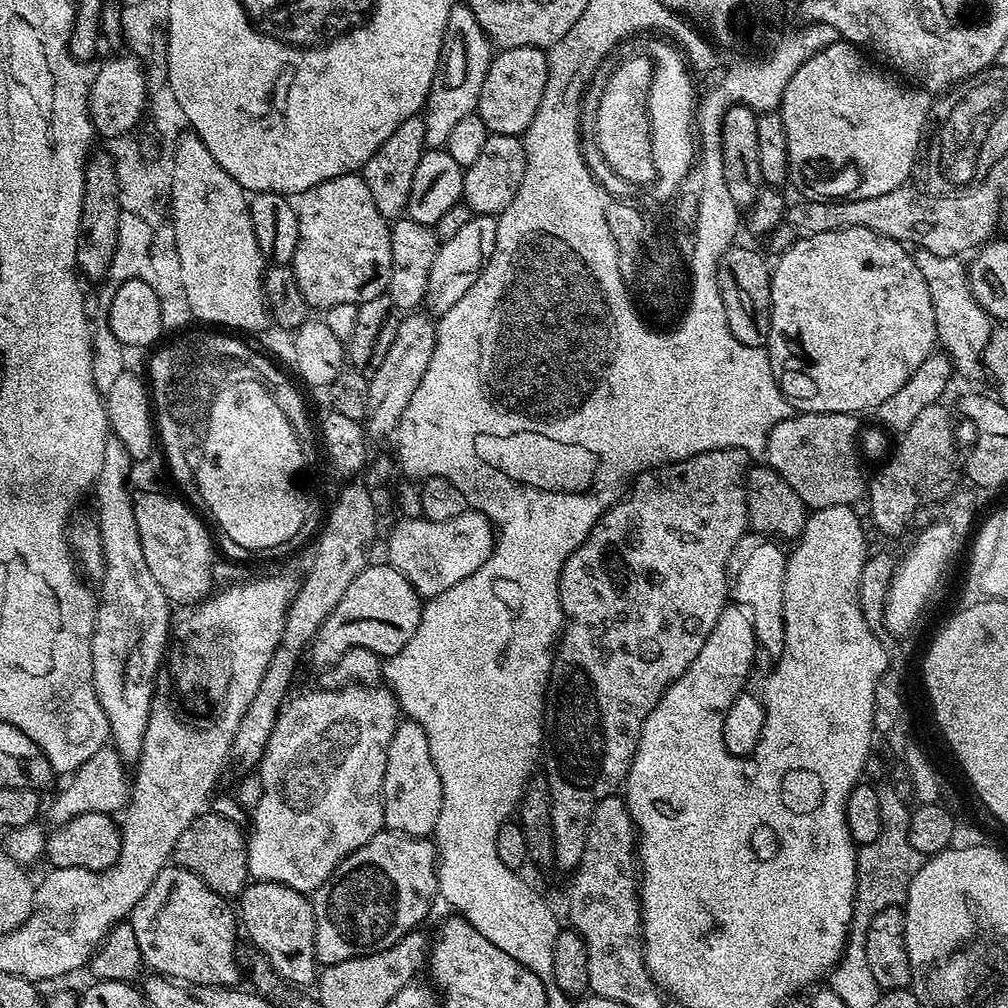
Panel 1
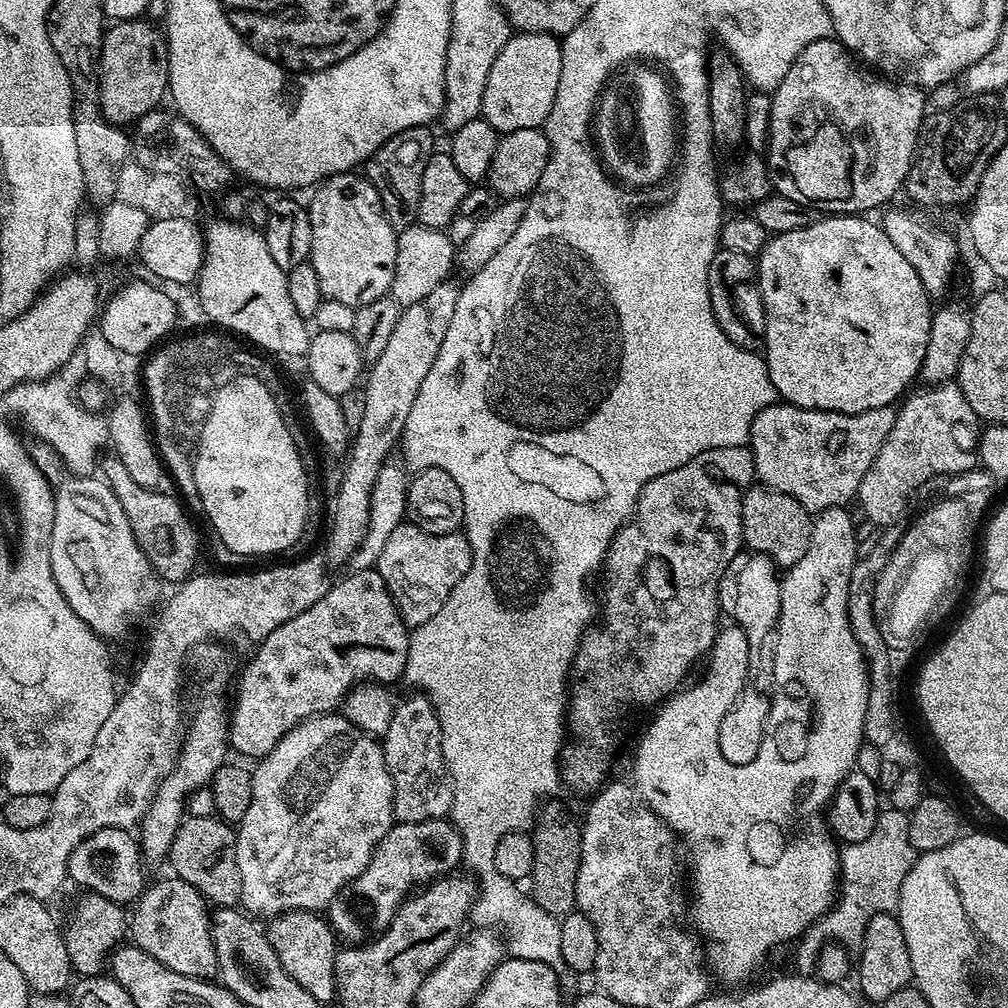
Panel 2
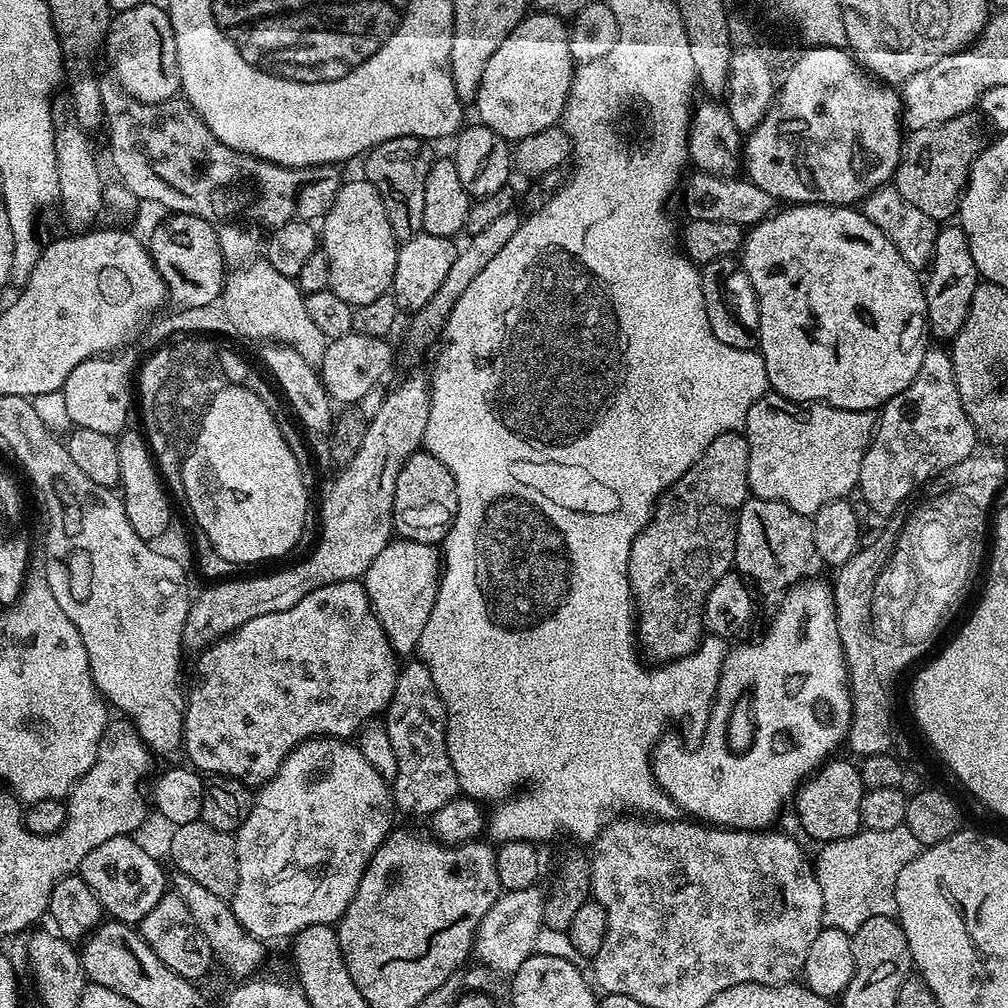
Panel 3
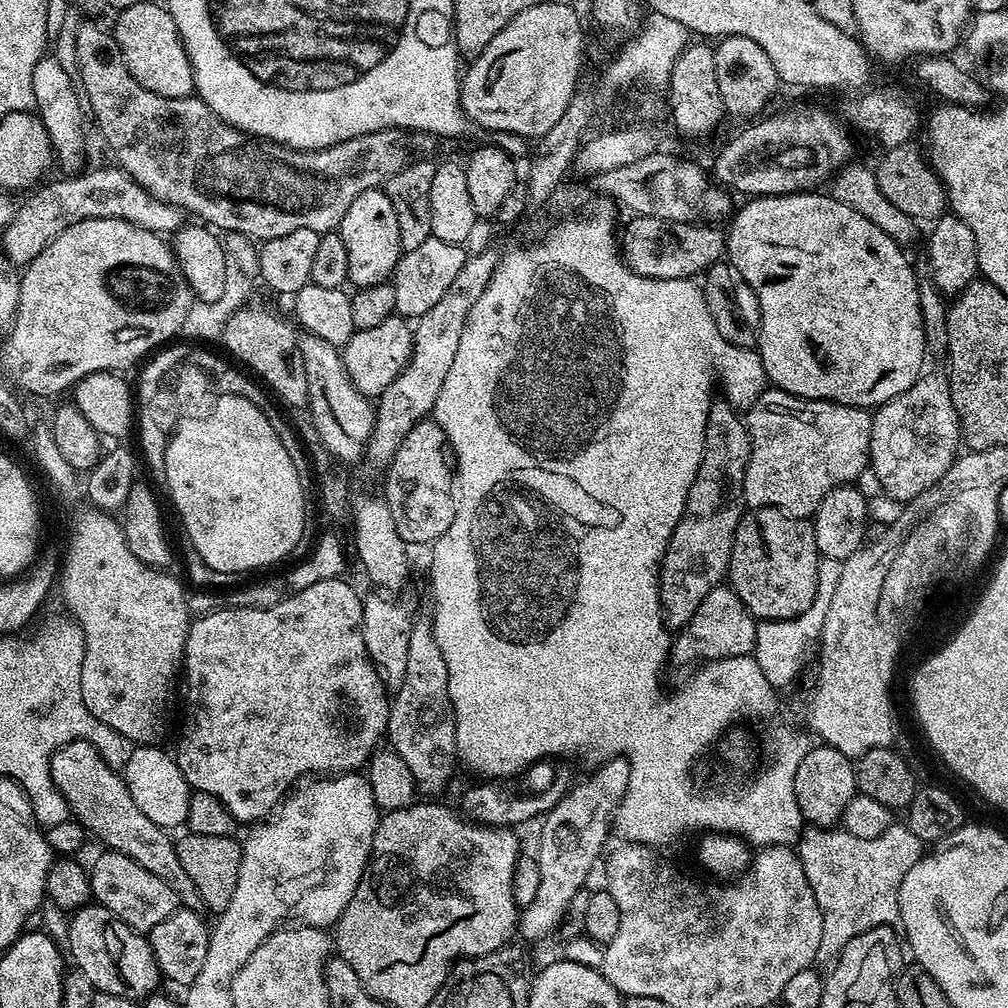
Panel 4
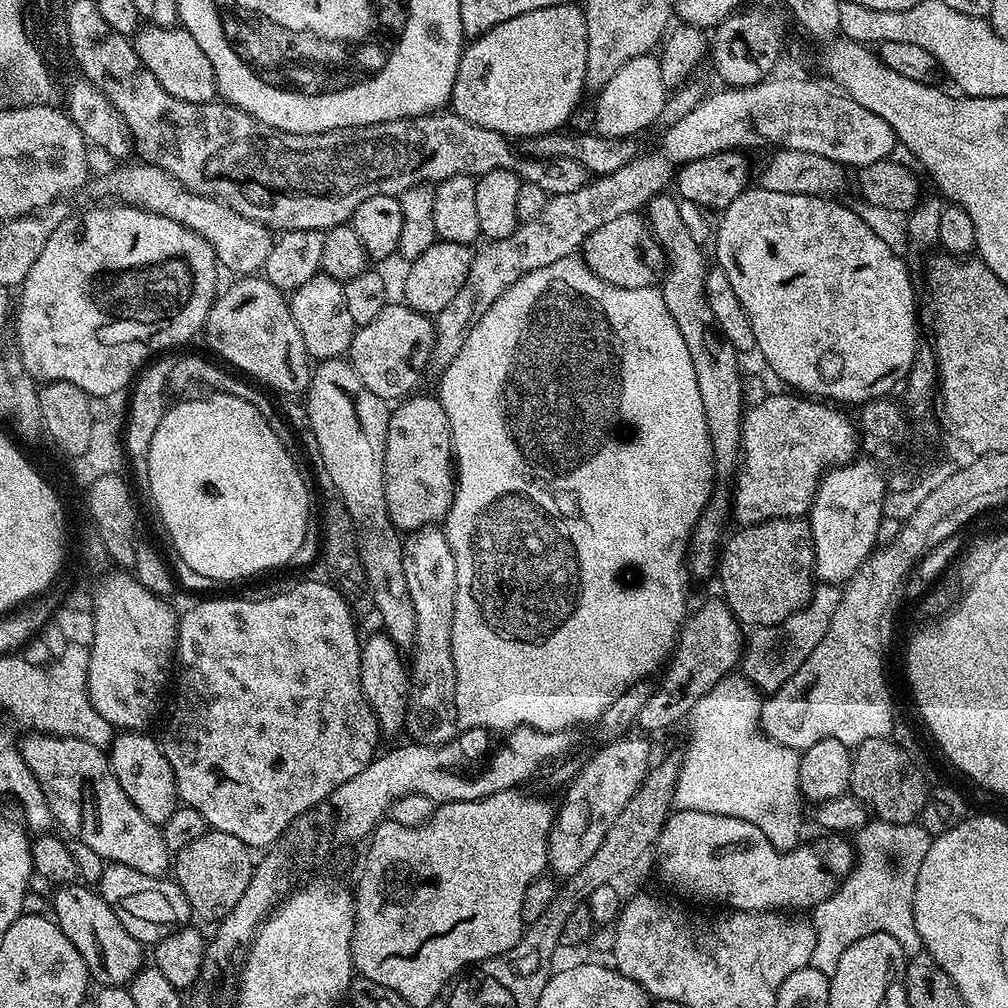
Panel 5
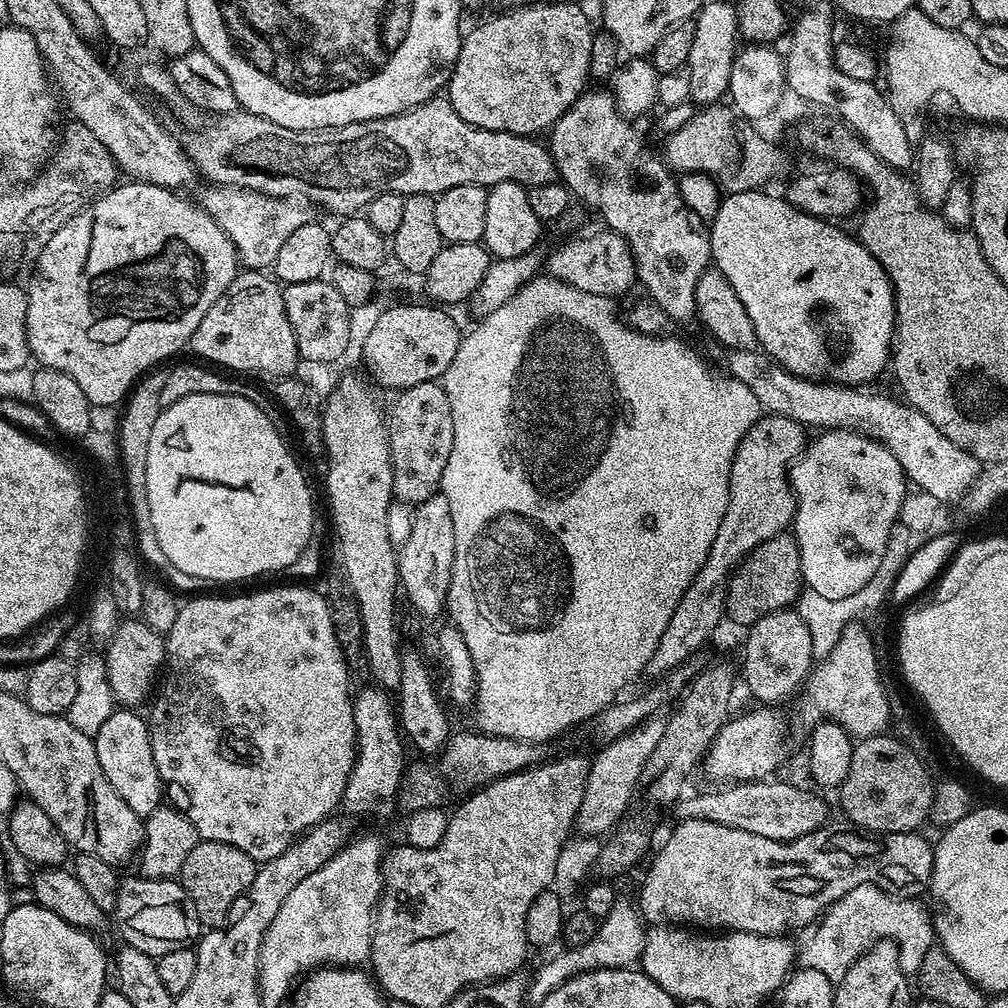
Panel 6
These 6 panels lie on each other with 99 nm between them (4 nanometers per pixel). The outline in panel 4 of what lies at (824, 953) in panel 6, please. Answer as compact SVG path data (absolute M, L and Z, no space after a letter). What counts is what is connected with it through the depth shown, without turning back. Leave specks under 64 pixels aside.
M903 823L891 824L884 834L878 838L856 838L845 830L821 830L811 826L805 827L798 841L798 855L805 868L806 878L812 884L817 896L818 906L822 914L822 934L825 941L837 940L843 946L858 934L871 928L887 928L899 925L900 907L898 894L902 878L906 878L906 870L914 866L922 855L922 842Z

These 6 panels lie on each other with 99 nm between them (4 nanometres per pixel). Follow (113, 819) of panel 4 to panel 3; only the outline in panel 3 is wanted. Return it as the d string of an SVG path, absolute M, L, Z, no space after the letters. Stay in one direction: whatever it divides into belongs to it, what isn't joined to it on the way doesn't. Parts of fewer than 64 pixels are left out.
M176 872L171 877L170 884L176 896L182 898L182 902L186 902L186 910L190 910L190 918L194 918L194 926L198 926L198 930L206 938L219 967L221 964L222 967L228 968L229 974L236 982L255 977L261 971L259 968L264 960L266 944L265 941L251 936L241 926L231 903L225 897L213 894L211 890L205 890L198 882L194 882L194 878L181 872Z

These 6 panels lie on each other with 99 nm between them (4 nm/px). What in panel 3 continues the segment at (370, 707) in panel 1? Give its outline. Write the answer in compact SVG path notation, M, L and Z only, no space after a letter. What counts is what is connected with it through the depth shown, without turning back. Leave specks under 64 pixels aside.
M318 736L299 744L284 759L282 766L274 774L274 778L267 780L255 793L252 809L246 818L246 822L242 822L242 826L234 833L236 857L238 858L238 886L230 898L230 903L238 922L251 936L265 942L280 940L283 936L291 938L297 932L306 930L310 926L335 925L343 918L345 910L350 906L350 902L358 890L358 882L362 878L362 874L368 869L370 858L378 850L378 846L386 839L389 832L393 831L392 812L394 813L394 801L389 781L385 780L378 770L363 757L362 750L355 743L335 736Z

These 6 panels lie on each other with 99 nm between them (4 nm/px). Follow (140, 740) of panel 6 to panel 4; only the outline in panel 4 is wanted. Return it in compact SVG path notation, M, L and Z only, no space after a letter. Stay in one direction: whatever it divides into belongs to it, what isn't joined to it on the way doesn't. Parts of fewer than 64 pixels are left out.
M136 746L128 753L128 761L123 766L122 775L126 790L130 790L130 798L134 798L134 806L150 818L160 828L173 830L187 825L190 798L193 789L189 788L182 770L176 765L175 755L171 751L163 752L160 746Z

